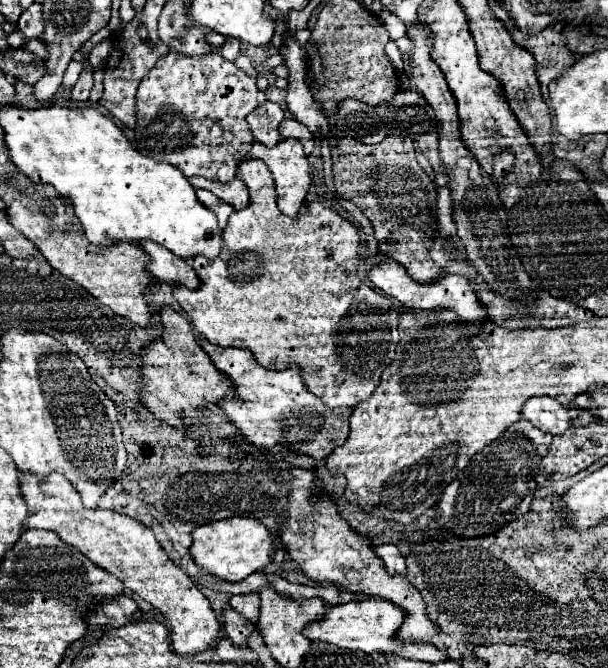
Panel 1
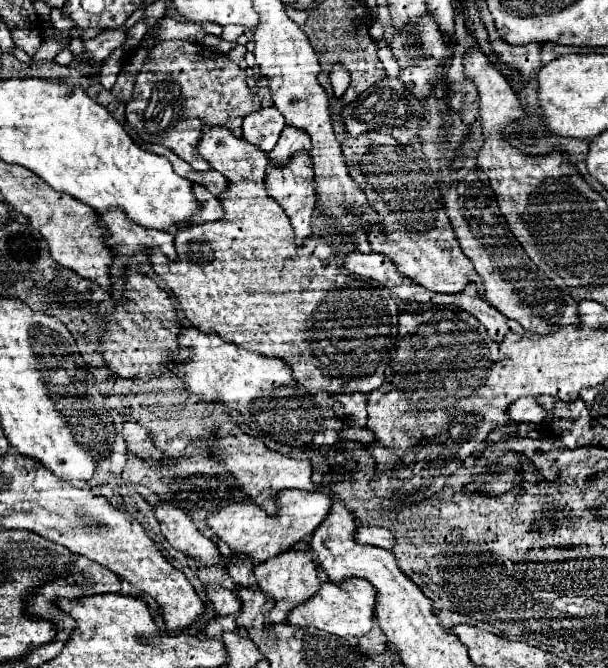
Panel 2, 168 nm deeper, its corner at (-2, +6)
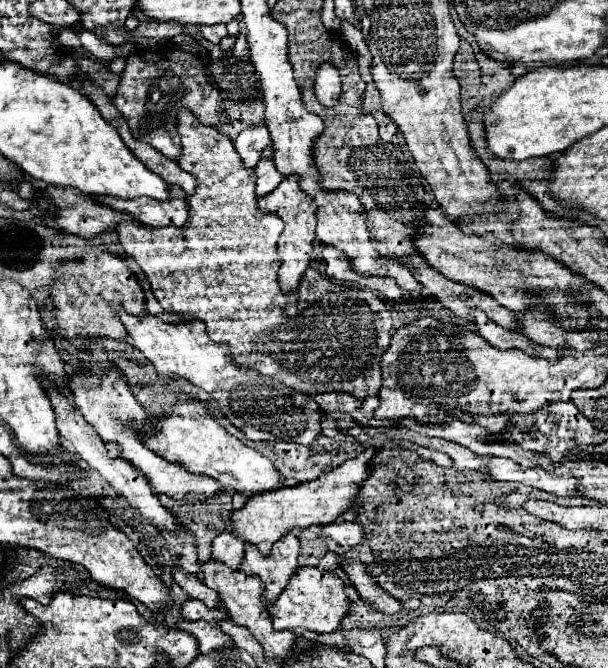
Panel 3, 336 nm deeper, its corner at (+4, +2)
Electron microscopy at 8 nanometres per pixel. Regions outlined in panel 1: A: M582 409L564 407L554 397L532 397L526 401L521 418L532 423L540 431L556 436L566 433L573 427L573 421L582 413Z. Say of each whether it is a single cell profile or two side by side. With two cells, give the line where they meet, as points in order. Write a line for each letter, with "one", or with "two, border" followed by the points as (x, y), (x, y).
A: one

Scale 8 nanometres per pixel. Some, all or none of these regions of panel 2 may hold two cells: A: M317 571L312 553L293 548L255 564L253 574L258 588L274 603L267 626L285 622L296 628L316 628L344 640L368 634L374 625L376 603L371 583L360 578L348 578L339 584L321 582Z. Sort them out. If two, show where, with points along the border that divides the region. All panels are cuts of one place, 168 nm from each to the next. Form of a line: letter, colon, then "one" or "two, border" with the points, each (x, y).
A: two, border (321, 582), (312, 596), (300, 602), (287, 613), (285, 621)

